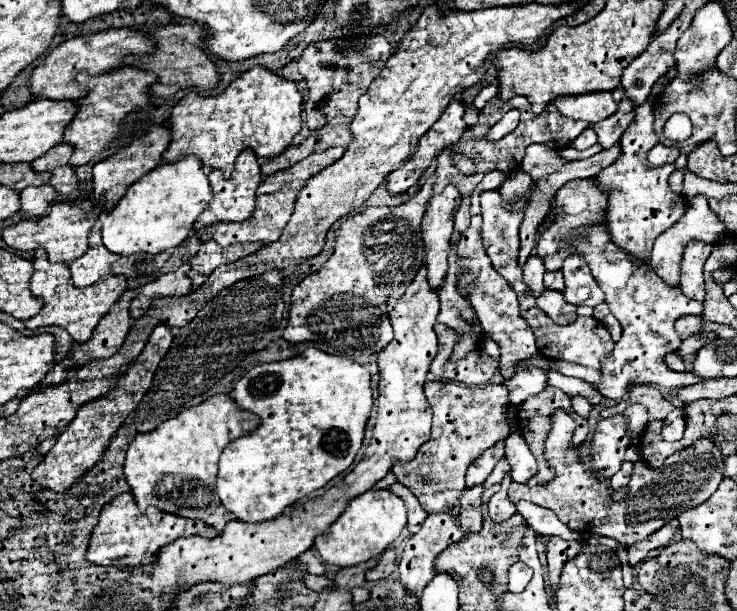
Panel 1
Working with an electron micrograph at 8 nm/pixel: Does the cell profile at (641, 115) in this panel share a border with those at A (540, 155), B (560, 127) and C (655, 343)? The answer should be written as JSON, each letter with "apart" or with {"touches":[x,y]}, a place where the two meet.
{"A":{"touches":[612,163]},"B":"apart","C":{"touches":[604,217]}}

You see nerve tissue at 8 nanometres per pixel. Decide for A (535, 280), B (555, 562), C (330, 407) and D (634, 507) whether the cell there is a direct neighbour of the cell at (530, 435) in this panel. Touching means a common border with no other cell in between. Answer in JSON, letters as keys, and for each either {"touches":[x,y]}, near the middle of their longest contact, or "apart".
{"A":"apart","B":"apart","C":"apart","D":{"touches":[543,444]}}

